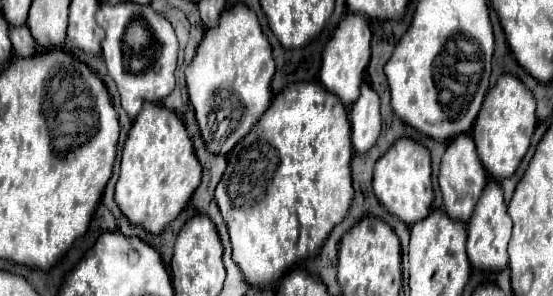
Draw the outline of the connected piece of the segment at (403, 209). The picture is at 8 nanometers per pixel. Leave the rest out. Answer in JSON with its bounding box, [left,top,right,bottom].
[373,140,433,226]

